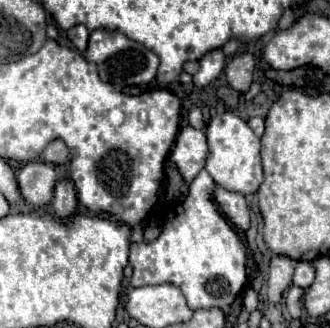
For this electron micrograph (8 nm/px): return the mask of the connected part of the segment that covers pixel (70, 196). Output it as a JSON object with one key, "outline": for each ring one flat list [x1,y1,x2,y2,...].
{"outline":[[58,179,52,201,56,217,70,217,76,209,76,189,70,179]]}

